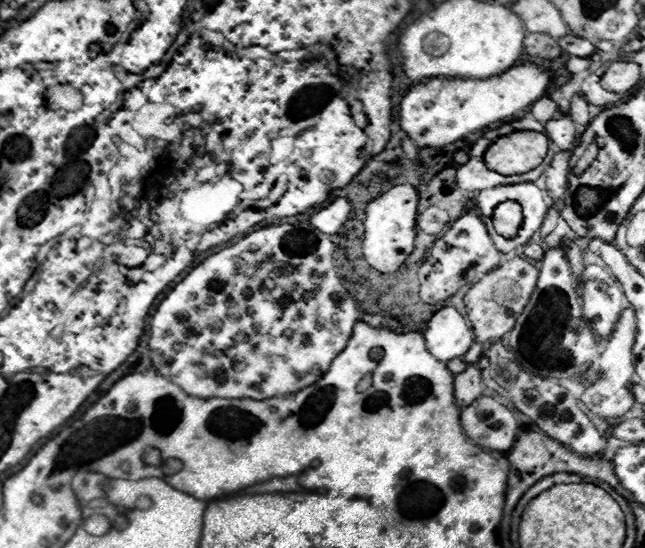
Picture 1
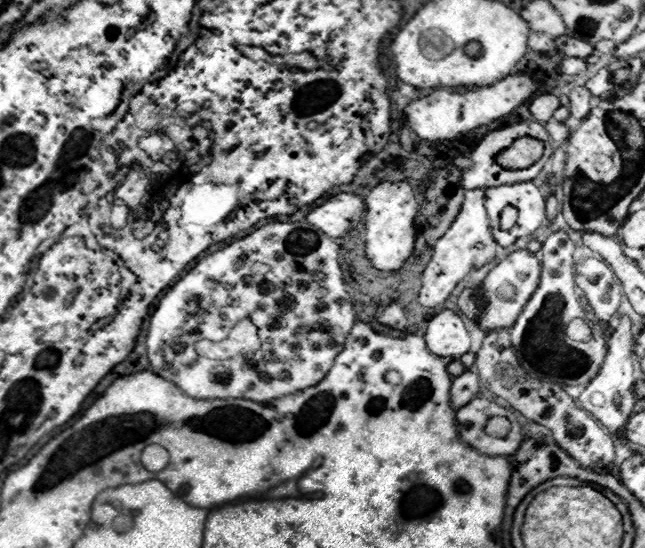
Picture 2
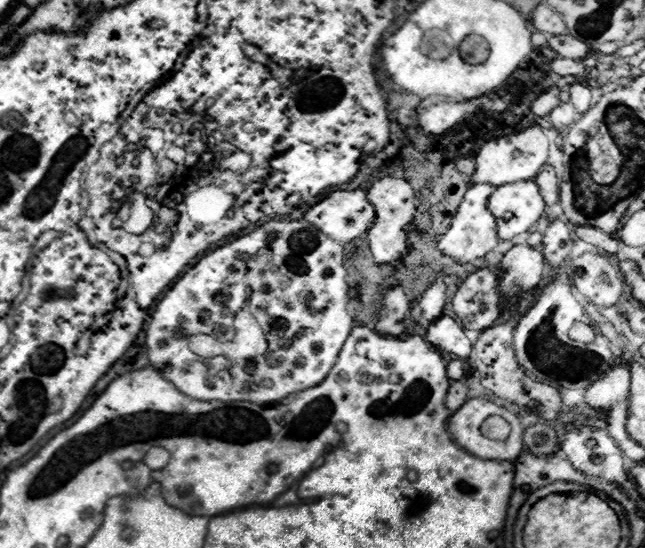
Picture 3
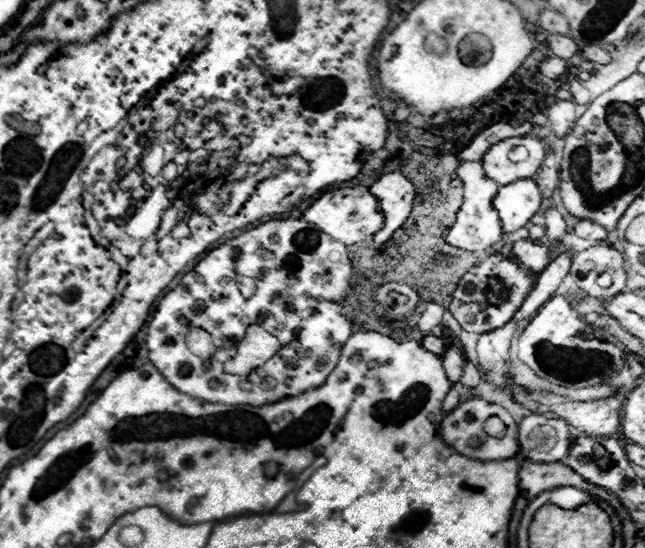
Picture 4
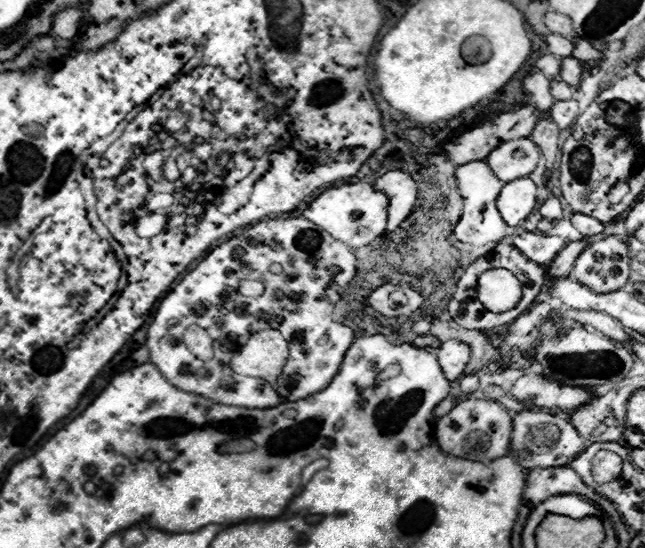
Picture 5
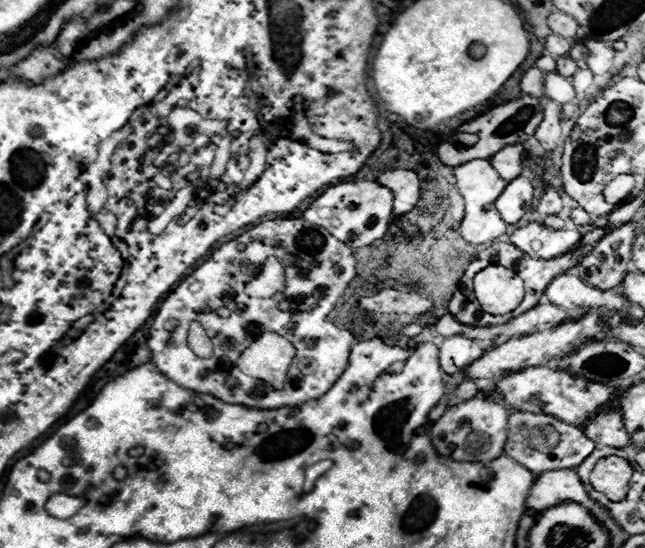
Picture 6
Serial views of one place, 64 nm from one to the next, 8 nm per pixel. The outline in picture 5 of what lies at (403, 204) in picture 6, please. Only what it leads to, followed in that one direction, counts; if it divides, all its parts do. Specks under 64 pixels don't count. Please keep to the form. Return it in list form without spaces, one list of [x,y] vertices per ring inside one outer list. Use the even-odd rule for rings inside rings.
[[[392,170],[392,172],[386,172],[382,178],[378,178],[374,182],[374,188],[382,190],[390,202],[388,226],[384,232],[386,236],[388,232],[396,230],[412,212],[414,202],[416,202],[416,182],[406,172]]]

